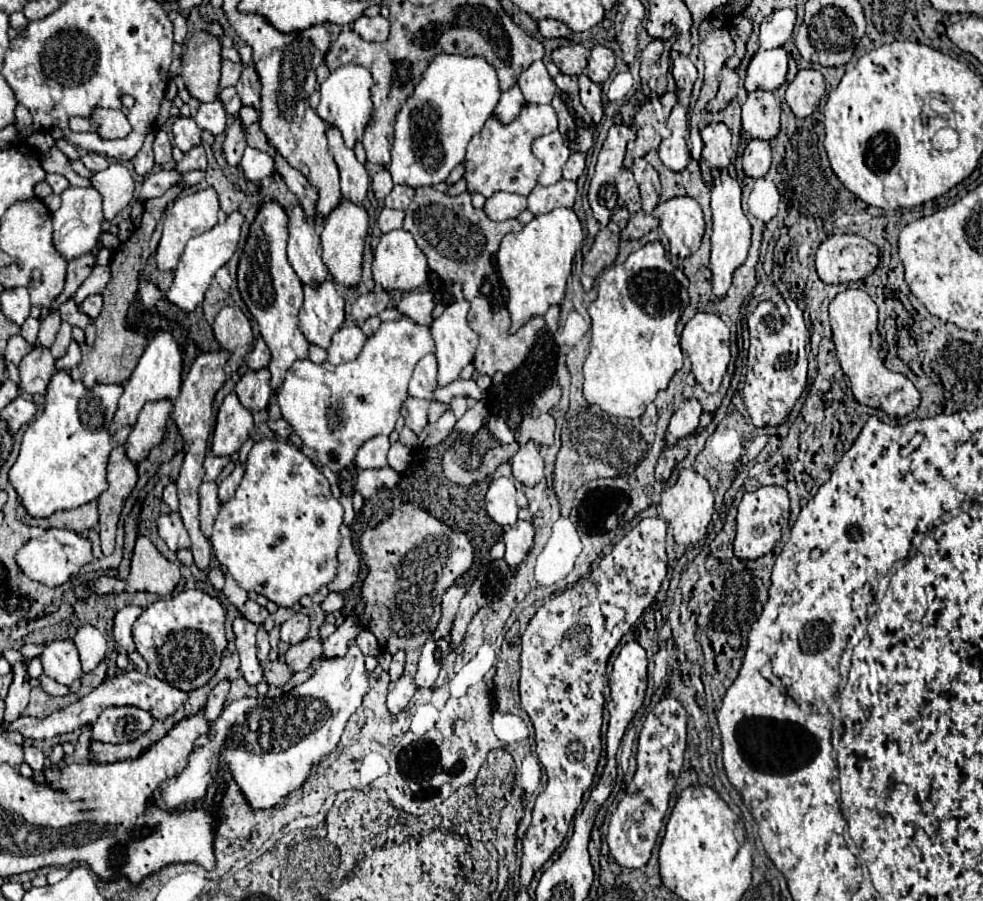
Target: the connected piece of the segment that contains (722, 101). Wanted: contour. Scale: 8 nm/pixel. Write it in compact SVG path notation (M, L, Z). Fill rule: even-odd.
M724 66L722 68L722 75L720 75L720 91L718 95L712 99L707 105L707 111L710 113L716 113L716 111L722 111L734 97L736 97L738 91L738 74L732 69Z

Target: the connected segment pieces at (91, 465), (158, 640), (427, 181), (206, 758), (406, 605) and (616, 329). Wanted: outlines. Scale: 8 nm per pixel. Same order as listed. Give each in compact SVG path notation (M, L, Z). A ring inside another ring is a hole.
M56 371L50 379L44 413L28 423L18 461L12 465L8 477L32 517L50 517L60 509L76 509L106 491L110 451L116 445L124 445L132 431L132 427L126 425L110 433L122 391L124 387L120 383L96 383L88 389L82 381L74 381L68 371Z
M184 589L148 605L132 627L136 651L146 659L148 669L162 681L182 691L202 687L218 671L226 649L226 611L218 599L198 589Z
M436 55L396 119L390 161L390 175L394 183L416 189L446 181L450 171L464 159L470 139L492 117L498 99L498 77L484 59ZM420 125L434 127L428 127L420 133Z
M350 643L346 655L322 657L302 685L280 697L232 701L210 725L210 731L196 739L188 765L160 789L164 803L168 809L184 809L204 801L210 785L226 769L254 811L272 809L288 793L302 787L312 767L338 747L350 715L362 705L370 689L368 679L364 655L356 643Z
M410 503L398 507L374 529L366 529L360 537L360 549L368 567L368 575L362 585L362 597L366 601L362 615L364 625L376 635L382 651L406 651L404 675L400 681L390 683L388 689L388 709L396 715L408 705L418 689L414 673L420 649L440 621L442 595L472 567L474 549L464 533L452 531L442 521Z
M658 241L646 243L644 247L634 251L624 263L612 265L610 269L606 269L600 275L600 279L598 279L598 297L596 297L596 301L592 305L588 305L588 313L590 313L590 319L592 319L592 339L590 339L590 355L584 361L584 397L586 397L586 401L590 405L598 405L608 415L622 415L622 417L630 417L630 419L642 417L642 413L646 411L646 405L656 399L658 391L668 387L668 383L674 377L674 373L682 367L682 351L680 351L680 339L676 335L676 323L680 321L680 315L682 315L682 311L684 311L684 307L688 303L690 303L690 297L688 297L688 277L670 263L662 243L658 243Z

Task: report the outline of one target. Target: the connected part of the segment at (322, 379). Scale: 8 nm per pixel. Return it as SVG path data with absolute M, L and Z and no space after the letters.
M408 317L384 321L354 361L342 365L328 361L314 365L310 359L296 361L276 395L282 417L292 425L304 445L318 453L320 463L338 473L352 465L364 441L394 431L402 401L408 395L414 365L422 355L432 351L434 341L428 327Z

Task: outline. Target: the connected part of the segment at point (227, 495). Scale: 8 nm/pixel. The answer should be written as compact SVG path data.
M236 463L236 467L234 467L234 471L220 483L220 491L218 491L218 497L220 497L220 501L224 503L226 499L232 499L234 497L234 491L238 489L238 485L240 485L240 481L242 481L242 477L244 477L244 463Z

